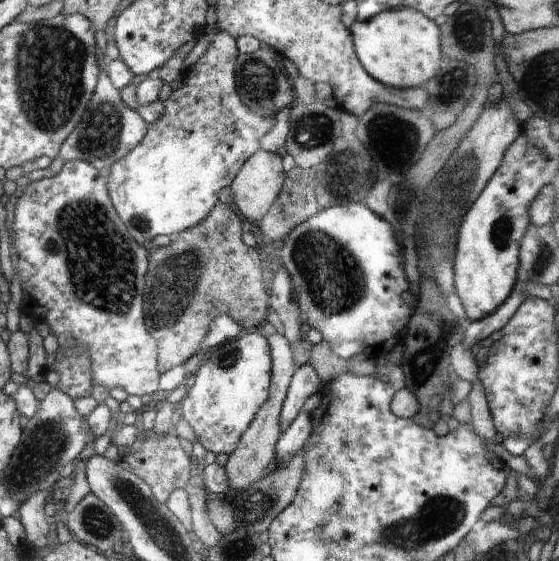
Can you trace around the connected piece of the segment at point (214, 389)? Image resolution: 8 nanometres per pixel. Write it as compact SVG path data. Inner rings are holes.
M243 331L234 340L212 347L195 375L194 385L180 401L182 417L194 430L207 452L231 455L242 436L254 422L259 410L269 400L273 380L273 358L268 331Z

